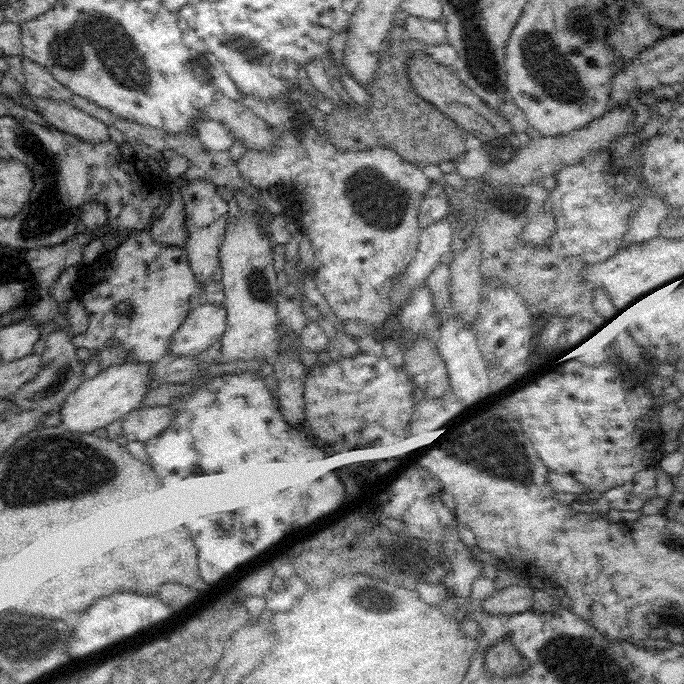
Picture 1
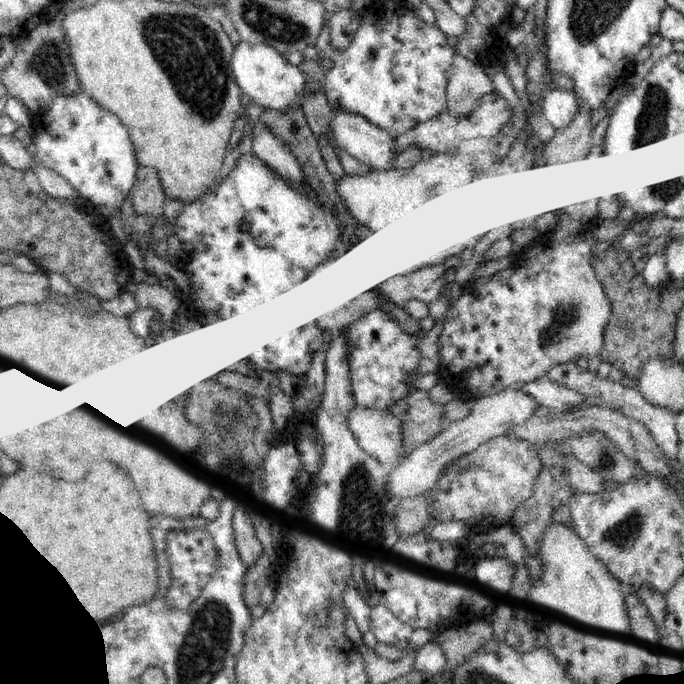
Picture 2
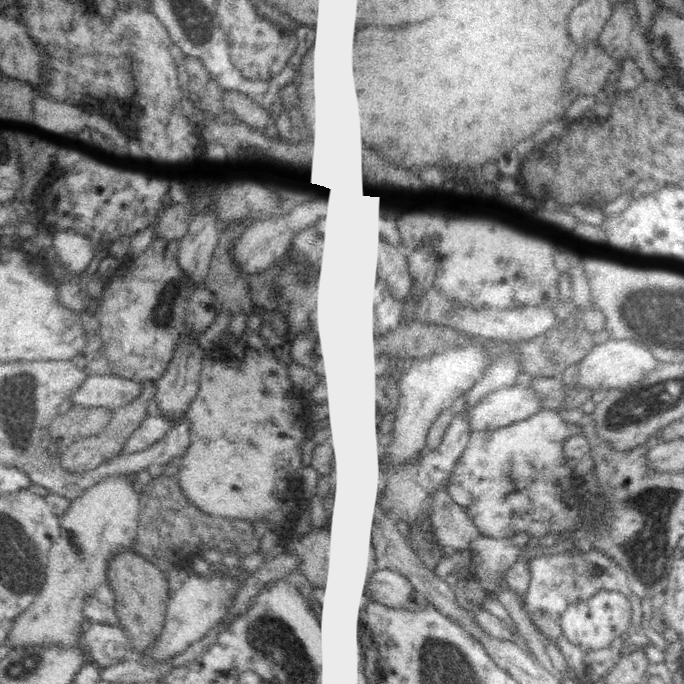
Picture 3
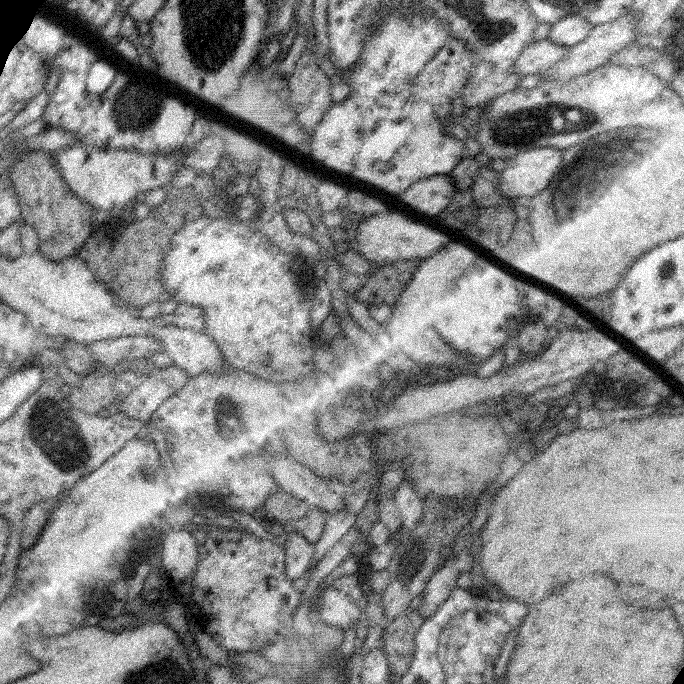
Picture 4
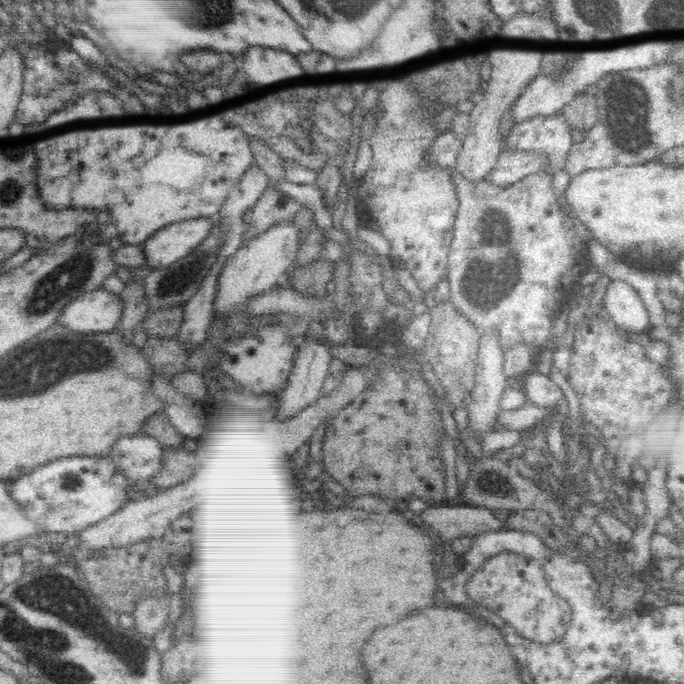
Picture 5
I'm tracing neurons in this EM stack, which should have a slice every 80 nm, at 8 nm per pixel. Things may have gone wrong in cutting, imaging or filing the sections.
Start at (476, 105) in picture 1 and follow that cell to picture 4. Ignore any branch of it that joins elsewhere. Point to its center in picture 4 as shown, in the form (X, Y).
(63, 225)

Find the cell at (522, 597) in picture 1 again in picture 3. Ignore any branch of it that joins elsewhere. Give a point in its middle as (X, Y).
(254, 114)

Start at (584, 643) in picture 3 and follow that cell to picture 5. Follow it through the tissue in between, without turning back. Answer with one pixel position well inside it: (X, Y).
(104, 142)

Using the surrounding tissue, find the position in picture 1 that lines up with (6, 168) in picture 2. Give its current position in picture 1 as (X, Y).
(85, 680)

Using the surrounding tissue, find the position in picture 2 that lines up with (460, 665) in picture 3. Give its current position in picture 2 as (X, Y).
(576, 5)

